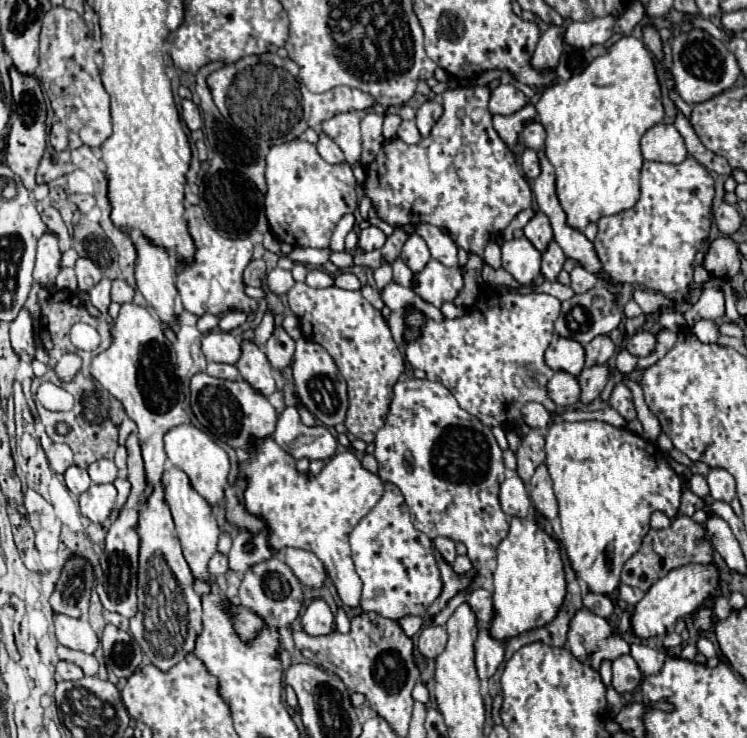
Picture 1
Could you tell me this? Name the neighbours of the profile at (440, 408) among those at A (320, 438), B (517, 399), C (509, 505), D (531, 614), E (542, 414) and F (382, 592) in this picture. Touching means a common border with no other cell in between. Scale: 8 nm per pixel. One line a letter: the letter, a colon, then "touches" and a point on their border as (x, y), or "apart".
A: apart
B: touches (458, 402)
C: touches (499, 499)
D: touches (496, 555)
E: apart
F: touches (408, 509)

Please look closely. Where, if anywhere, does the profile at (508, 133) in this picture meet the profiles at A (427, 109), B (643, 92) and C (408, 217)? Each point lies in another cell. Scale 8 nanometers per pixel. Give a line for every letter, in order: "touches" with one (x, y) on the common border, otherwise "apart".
A: apart
B: touches (536, 110)
C: touches (499, 134)

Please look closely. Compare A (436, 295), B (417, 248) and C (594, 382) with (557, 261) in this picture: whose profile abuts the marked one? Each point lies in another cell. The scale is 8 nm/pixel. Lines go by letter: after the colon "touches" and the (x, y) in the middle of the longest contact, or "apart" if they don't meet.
A: apart
B: apart
C: apart

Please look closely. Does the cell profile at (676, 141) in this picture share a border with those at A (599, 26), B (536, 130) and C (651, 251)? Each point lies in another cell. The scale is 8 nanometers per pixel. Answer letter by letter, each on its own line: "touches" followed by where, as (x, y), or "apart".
A: apart
B: apart
C: touches (666, 162)

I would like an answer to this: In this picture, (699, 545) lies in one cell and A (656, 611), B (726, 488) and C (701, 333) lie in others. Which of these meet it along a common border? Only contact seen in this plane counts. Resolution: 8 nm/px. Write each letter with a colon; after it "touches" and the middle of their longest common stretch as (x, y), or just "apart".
A: touches (677, 568)
B: apart
C: apart

